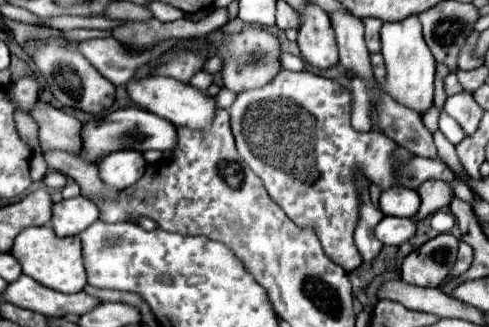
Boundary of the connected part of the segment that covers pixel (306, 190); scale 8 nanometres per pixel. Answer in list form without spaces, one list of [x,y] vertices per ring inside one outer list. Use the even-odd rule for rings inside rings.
[[[282,70],[282,74],[278,74],[278,78],[274,78],[270,84],[240,92],[236,96],[236,102],[230,106],[230,126],[242,160],[252,168],[256,176],[262,178],[268,194],[280,204],[290,220],[294,220],[302,228],[316,230],[324,252],[346,272],[352,272],[362,264],[360,252],[354,246],[352,238],[358,216],[358,192],[354,190],[352,180],[356,168],[360,168],[364,176],[368,176],[374,184],[380,184],[380,188],[384,190],[394,184],[410,186],[410,178],[412,186],[418,186],[418,182],[428,179],[451,182],[455,177],[439,159],[414,156],[412,164],[408,162],[406,166],[399,165],[394,157],[395,143],[388,136],[370,130],[370,102],[372,96],[362,78],[352,80],[350,96],[344,86],[324,76],[316,76],[312,72]],[[296,84],[310,86],[304,86],[306,90],[300,90],[298,96]],[[350,100],[354,104],[354,128],[350,126]],[[268,128],[280,130],[268,132]],[[304,142],[308,144],[302,146]]]

